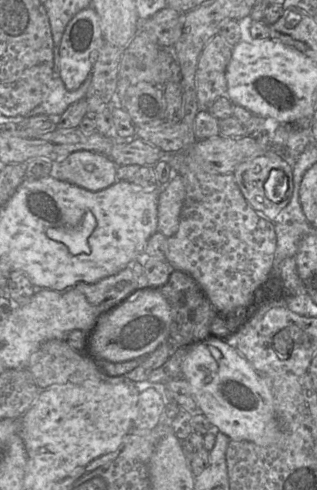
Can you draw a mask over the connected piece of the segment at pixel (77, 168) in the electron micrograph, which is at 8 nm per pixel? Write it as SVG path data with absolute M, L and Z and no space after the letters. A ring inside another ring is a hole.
M88 150L69 154L60 165L60 179L89 191L100 191L117 181L116 165L108 156Z

